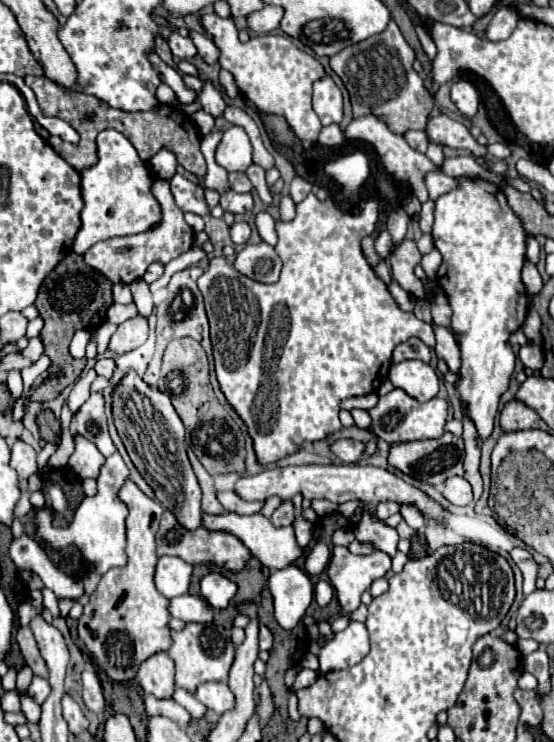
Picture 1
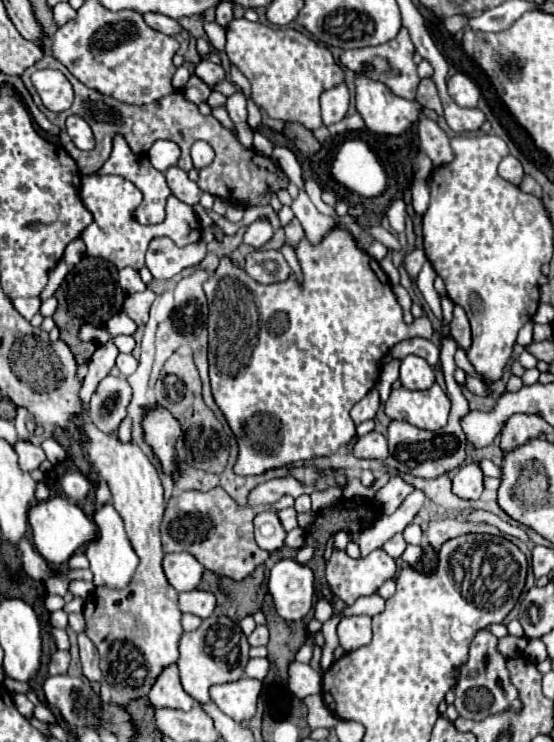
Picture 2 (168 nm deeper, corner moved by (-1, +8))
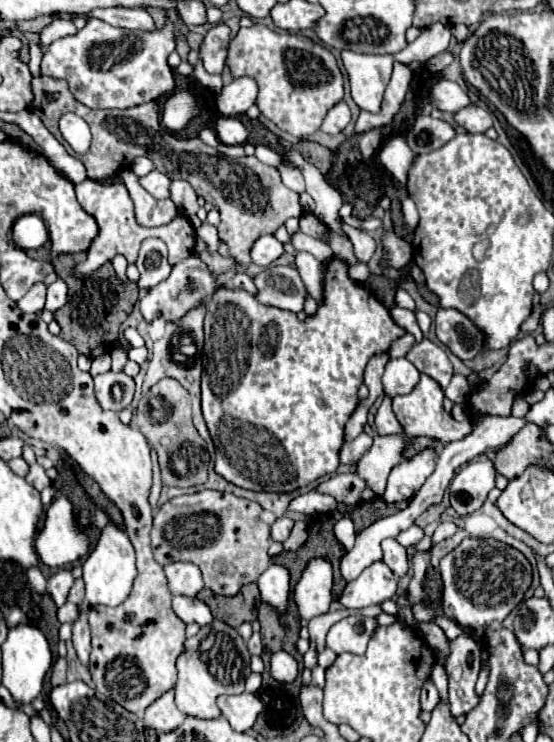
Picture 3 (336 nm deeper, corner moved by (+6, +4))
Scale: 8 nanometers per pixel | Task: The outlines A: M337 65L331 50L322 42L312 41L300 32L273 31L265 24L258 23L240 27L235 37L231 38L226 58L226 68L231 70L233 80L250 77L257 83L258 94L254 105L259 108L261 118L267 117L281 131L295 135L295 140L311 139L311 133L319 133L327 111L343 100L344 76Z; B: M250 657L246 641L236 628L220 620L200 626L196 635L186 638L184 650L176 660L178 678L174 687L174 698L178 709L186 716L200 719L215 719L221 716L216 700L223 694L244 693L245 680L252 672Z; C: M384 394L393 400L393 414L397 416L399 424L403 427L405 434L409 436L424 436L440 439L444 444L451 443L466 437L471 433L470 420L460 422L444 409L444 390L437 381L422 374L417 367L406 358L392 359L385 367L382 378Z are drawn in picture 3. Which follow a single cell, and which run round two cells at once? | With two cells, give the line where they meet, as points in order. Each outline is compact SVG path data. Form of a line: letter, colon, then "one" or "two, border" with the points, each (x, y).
A: one
B: one
C: two, border (421, 373), (417, 384), (409, 392), (398, 394), (392, 398)

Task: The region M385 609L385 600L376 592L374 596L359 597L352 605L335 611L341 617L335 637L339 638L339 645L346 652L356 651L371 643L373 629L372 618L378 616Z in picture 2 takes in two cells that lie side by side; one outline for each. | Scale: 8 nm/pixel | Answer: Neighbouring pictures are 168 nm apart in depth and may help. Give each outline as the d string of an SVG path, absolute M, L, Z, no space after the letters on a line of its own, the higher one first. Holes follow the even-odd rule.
M376 592L374 596L359 597L352 605L346 605L344 609L335 611L335 615L341 618L358 614L369 615L371 618L378 616L385 609L385 600Z
M364 614L341 618L335 633L335 637L339 638L339 645L346 652L350 652L371 643L373 638L371 622L371 616Z

